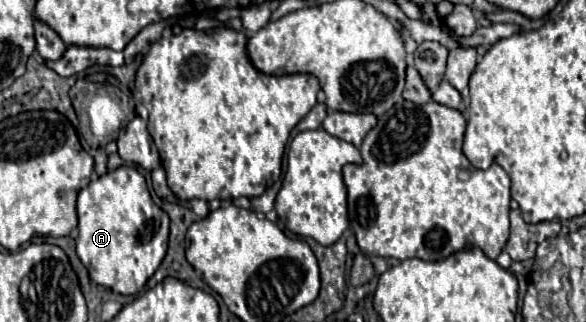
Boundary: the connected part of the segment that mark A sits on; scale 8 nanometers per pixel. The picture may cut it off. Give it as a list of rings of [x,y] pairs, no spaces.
[[[133,166],[99,176],[77,197],[76,252],[91,280],[123,296],[137,294],[155,274],[167,252],[170,218],[153,204],[145,178]]]

